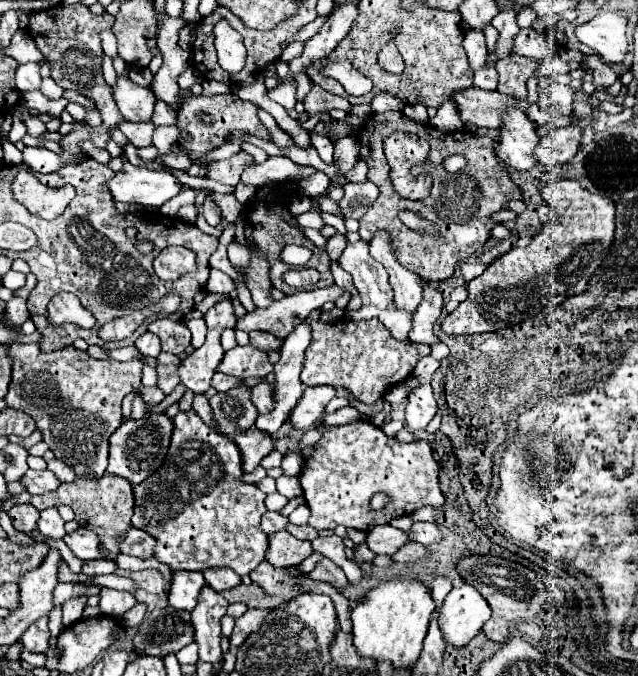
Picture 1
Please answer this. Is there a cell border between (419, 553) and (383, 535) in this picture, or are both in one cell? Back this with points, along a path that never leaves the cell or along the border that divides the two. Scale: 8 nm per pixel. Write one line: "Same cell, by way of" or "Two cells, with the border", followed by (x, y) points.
Two cells, with the border (390, 557), (392, 554), (394, 554), (394, 552), (398, 551), (398, 548), (401, 548), (404, 544), (407, 544), (409, 541)

